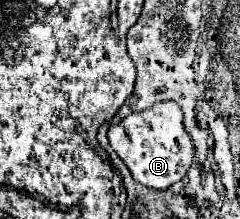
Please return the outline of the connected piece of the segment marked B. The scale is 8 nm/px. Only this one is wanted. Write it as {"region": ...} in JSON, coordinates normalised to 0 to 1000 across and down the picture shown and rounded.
{"region":[[[725,461],[650,470],[592,516],[533,525],[492,571],[450,589],[450,644],[542,772],[558,826],[633,863],[700,863],[717,836],[750,826],[808,717],[800,644],[758,571],[758,507]]]}

